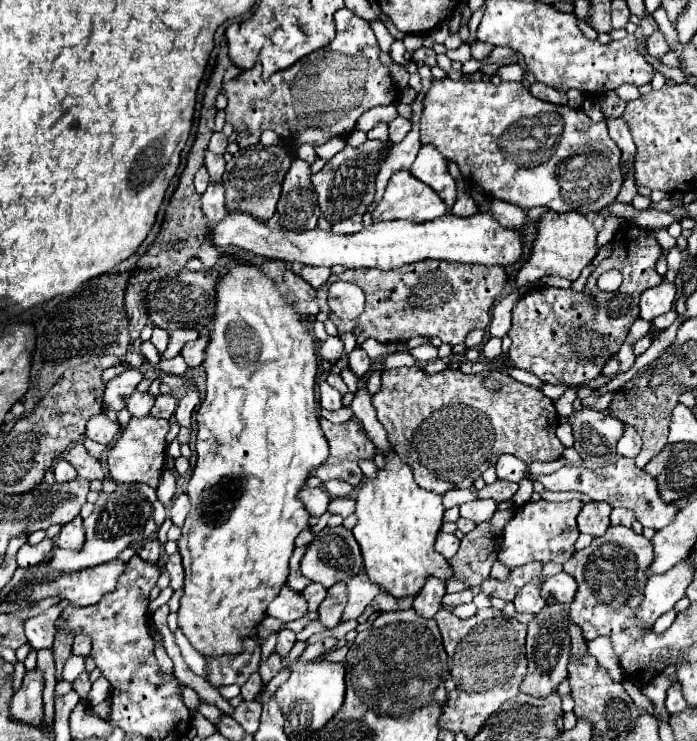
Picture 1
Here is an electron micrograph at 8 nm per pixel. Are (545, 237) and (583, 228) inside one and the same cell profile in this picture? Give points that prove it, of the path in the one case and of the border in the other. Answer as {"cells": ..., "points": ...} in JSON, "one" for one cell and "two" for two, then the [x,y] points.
{"cells":"one","points":[[563,230]]}

